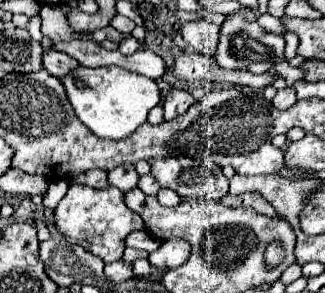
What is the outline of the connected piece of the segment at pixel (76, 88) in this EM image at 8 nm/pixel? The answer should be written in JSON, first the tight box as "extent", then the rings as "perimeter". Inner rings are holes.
{"extent":[60,67,160,139],"perimeter":[[[76,67],[74,71],[60,77],[68,101],[78,119],[98,137],[126,139],[146,121],[148,111],[160,103],[160,89],[150,77],[130,73],[122,67]]]}

